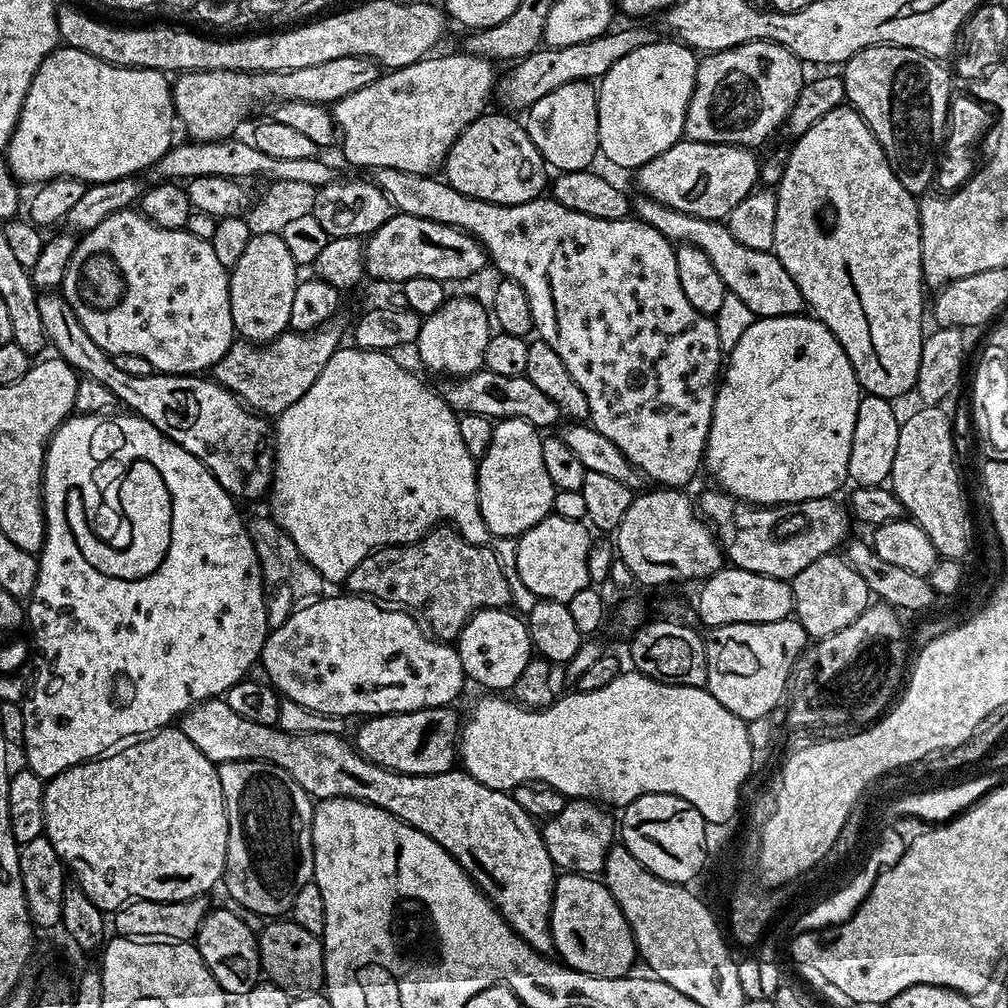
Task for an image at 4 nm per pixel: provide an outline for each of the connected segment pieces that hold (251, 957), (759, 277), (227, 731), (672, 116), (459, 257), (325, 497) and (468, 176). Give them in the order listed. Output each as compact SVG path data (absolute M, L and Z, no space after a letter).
M213 907L197 930L194 943L202 954L202 962L206 962L214 982L218 982L218 986L222 986L222 990L229 997L242 998L255 984L260 983L262 969L257 933L252 932L237 915L230 914L220 907Z
M640 194L634 200L634 216L643 224L648 224L658 234L667 236L673 242L694 244L714 262L714 270L718 270L718 278L722 278L725 289L733 292L746 306L750 306L753 317L766 316L799 316L806 305L794 278L786 274L786 266L776 257L775 252L754 250L740 245L737 238L728 229L727 223L719 220L698 218L694 214L686 214L682 210L674 210L654 198Z
M224 698L195 704L180 717L178 727L217 766L239 760L270 762L274 766L282 766L282 770L286 770L286 774L290 774L290 778L294 778L294 782L298 782L298 786L302 786L302 790L306 790L317 801L354 798L394 814L402 822L414 826L414 830L422 830L422 834L434 838L442 850L449 852L459 862L465 874L499 910L500 917L535 952L548 954L553 951L552 886L558 872L546 850L537 821L528 816L526 810L522 810L522 806L518 806L518 802L514 802L507 791L486 786L463 770L443 772L437 776L407 776L401 772L392 772L370 762L349 741L347 744L342 737L332 732L287 732L284 726L262 726L262 722L250 722L242 718L242 714L230 710Z
M660 38L655 44L630 50L598 81L598 152L620 168L638 169L650 158L670 150L684 136L698 56L687 44L668 39Z
M393 214L367 237L364 244L364 271L376 280L403 282L419 276L441 282L464 280L474 275L483 264L486 264L484 247L469 232L403 214Z
M341 346L341 347L339 347L339 348L337 348L337 349L336 349L336 353L334 353L334 355L333 355L333 356L332 356L332 357L331 357L331 358L330 358L330 362L326 362L326 366L322 366L322 374L318 374L318 378L314 378L314 386L310 386L310 390L306 390L306 394L302 394L302 398L298 398L298 402L294 402L294 406L286 406L286 410L282 410L282 411L281 411L281 412L280 412L280 414L279 414L279 416L277 416L277 417L275 417L275 420L274 420L274 467L273 467L273 469L272 469L272 486L271 486L271 489L270 489L270 497L271 497L271 496L272 496L272 511L270 511L270 516L271 516L271 518L272 518L272 519L273 519L273 520L275 520L275 522L276 522L276 524L277 524L277 526L278 526L278 527L281 527L281 528L282 528L282 530L284 530L284 531L285 531L285 532L286 532L286 534L288 534L288 535L289 535L289 536L290 536L290 538L292 538L292 539L293 539L293 540L294 540L294 543L295 543L295 545L296 545L296 546L298 546L298 550L300 550L300 551L301 551L301 554L302 554L302 557L304 557L304 558L306 558L306 562L310 562L310 564L311 564L311 566L312 566L312 567L313 567L313 568L314 568L314 570L316 570L316 571L317 571L317 572L318 572L318 574L320 574L320 575L321 575L321 578L322 578L322 579L323 579L323 580L324 580L324 581L325 581L325 582L331 582L331 580L340 580L340 582L344 582L344 581L347 581L347 578L348 578L348 575L349 575L349 574L350 574L350 570L354 570L354 566L358 566L358 562L362 562L362 558L366 558L366 557L367 557L367 556L369 556L369 555L370 555L370 553L371 553L371 552L374 552L374 551L376 551L376 549L377 549L377 548L390 548L390 547L392 547L392 545L394 545L394 544L412 544L412 543L414 543L414 542L415 542L415 541L416 541L416 540L418 540L418 539L420 539L420 537L422 537L422 536L425 536L425 535L426 535L426 534L427 534L427 533L428 533L428 532L431 532L431 531L432 531L432 529L433 529L433 528L435 528L435 527L437 527L437 526L440 526L440 525L443 525L443 524L444 524L444 523L445 523L445 522L447 522L447 523L448 523L448 524L449 524L449 525L451 525L451 527L453 527L453 528L455 528L455 529L456 529L456 531L457 531L457 532L459 532L459 533L460 533L460 536L461 536L461 538L463 538L463 539L464 539L464 540L465 540L465 541L466 541L466 542L470 542L470 543L471 543L471 544L482 544L482 545L485 545L485 546L488 546L488 545L491 545L491 544L492 544L492 543L493 543L493 540L494 540L494 537L493 537L493 535L492 535L492 532L491 532L491 531L490 531L490 530L489 530L489 529L488 529L488 527L487 527L487 526L486 526L486 522L485 522L485 521L484 521L484 520L482 520L482 519L480 519L480 507L479 507L479 506L478 506L478 482L477 482L477 481L476 481L476 469L477 469L477 467L478 467L478 460L477 460L477 457L475 457L475 456L472 456L472 455L471 455L471 454L470 454L470 450L466 450L466 445L465 445L465 444L463 444L463 443L462 443L462 433L461 433L461 432L459 432L459 431L458 431L458 416L457 416L457 413L455 413L455 412L453 412L453 410L452 410L452 408L451 408L451 407L450 407L450 406L449 406L449 405L448 405L448 403L446 403L446 402L445 402L445 401L444 401L444 400L443 400L443 399L442 399L442 398L441 398L441 396L440 396L440 394L439 394L439 391L437 391L437 389L436 389L436 388L435 388L435 387L433 387L433 388L431 388L431 386L430 386L430 385L428 385L428 384L423 384L423 382L422 382L422 381L420 381L420 380L419 380L419 378L418 378L418 377L416 377L416 376L415 376L415 374L414 374L414 373L412 373L412 372L411 372L411 370L410 370L410 369L408 369L408 368L403 368L403 366L402 366L402 365L400 365L400 364L399 364L399 362L398 362L398 361L396 361L396 360L395 360L395 358L394 358L394 357L392 357L392 356L395 356L395 355L392 355L392 354L389 354L389 353L388 353L388 352L371 352L371 351L370 351L370 350L366 350L366 349L365 349L365 348L358 348L358 347L355 347L355 346L349 346L349 348L347 348L347 346Z
M495 111L479 116L462 130L443 162L443 179L454 190L482 202L525 204L541 199L540 191L545 191L550 175L538 146L530 142L530 134L519 119L512 117L515 115Z

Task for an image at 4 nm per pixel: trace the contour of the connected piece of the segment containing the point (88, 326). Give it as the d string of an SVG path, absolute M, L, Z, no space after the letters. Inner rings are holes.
M127 208L118 214L110 214L110 218L106 218L106 222L98 222L98 226L94 226L77 239L76 249L66 268L62 294L74 310L78 322L82 322L82 330L86 330L86 334L90 334L90 338L94 338L94 342L103 352L107 352L113 357L122 354L138 354L142 358L146 358L146 362L150 362L150 366L155 371L167 372L173 376L186 376L211 370L228 353L229 346L234 342L230 294L228 293L229 275L229 269L224 268L222 262L218 262L218 257L214 255L209 241L198 238L183 228L166 230L154 221L147 220L143 212Z

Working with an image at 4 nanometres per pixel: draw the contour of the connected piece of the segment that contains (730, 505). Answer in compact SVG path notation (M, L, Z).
M715 490L698 496L698 511L708 521L727 563L770 578L791 581L810 562L835 553L849 539L850 512L831 496L803 500L797 504L753 506L729 492Z

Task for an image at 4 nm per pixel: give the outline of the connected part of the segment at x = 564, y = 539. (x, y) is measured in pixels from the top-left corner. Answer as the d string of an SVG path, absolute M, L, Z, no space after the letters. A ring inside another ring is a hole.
M555 514L523 532L516 540L516 565L530 594L541 600L557 600L567 604L574 594L578 594L578 590L589 587L586 558L593 539L593 533L584 520L571 520Z

